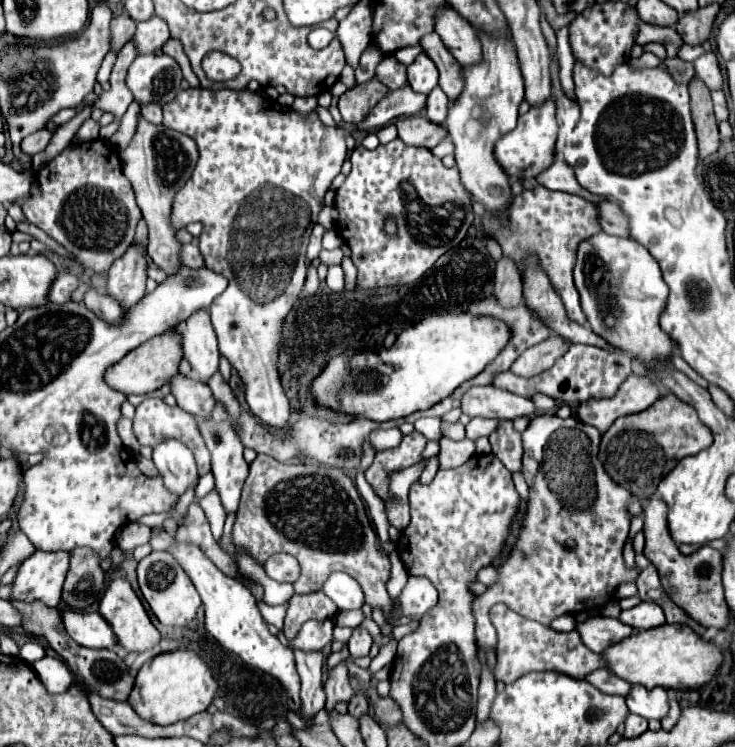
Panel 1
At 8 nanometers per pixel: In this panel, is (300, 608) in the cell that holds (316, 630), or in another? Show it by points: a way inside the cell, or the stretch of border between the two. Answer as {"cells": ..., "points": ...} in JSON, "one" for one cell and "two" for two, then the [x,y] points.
{"cells":"two","points":[[289,642],[291,642],[295,637],[297,637],[298,630],[301,630],[301,627],[307,621],[333,619]]}

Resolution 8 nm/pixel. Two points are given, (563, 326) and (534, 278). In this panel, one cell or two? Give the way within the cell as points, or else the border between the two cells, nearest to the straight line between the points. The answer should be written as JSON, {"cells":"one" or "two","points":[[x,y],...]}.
{"cells":"one","points":[[536,301]]}

